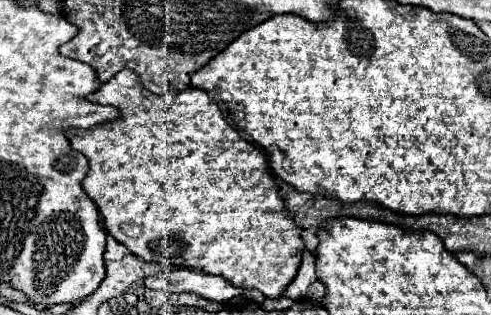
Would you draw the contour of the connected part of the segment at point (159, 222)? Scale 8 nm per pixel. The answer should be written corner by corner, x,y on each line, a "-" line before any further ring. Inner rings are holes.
131,69
119,71
117,75
113,75
107,83
103,83
95,93
87,95
85,99
91,101
91,103
111,105
111,107
119,109
119,117
113,119
113,121
105,121
105,123
89,127
89,129
71,127
71,129
65,131
65,137
69,139
71,147
81,151
87,157
87,161
89,161
89,171
87,171
87,175
83,179
83,189
87,191
87,195
99,207
107,231
119,243
123,243
133,255
137,255
143,261
155,261
155,263
161,263
163,267
175,265
175,267
199,269
199,271
205,271
205,273
211,273
211,275
223,275
235,287
259,289
265,297
279,299
283,295
285,287
297,275
297,269
301,265
301,253
303,253
305,245
303,245
303,239
299,235
299,227
293,223
291,217
287,217
287,211
283,207
283,199
279,197
279,191
277,191
277,185
275,185
275,177
269,171
265,153
261,153
257,147
253,147
251,143
247,143
245,139
239,137
239,133
223,119
223,113
221,113
219,105
215,101
211,101
205,91
195,89
195,87
189,87
189,89
177,93
177,95
155,95
155,93
147,91
145,87
141,87
139,77

